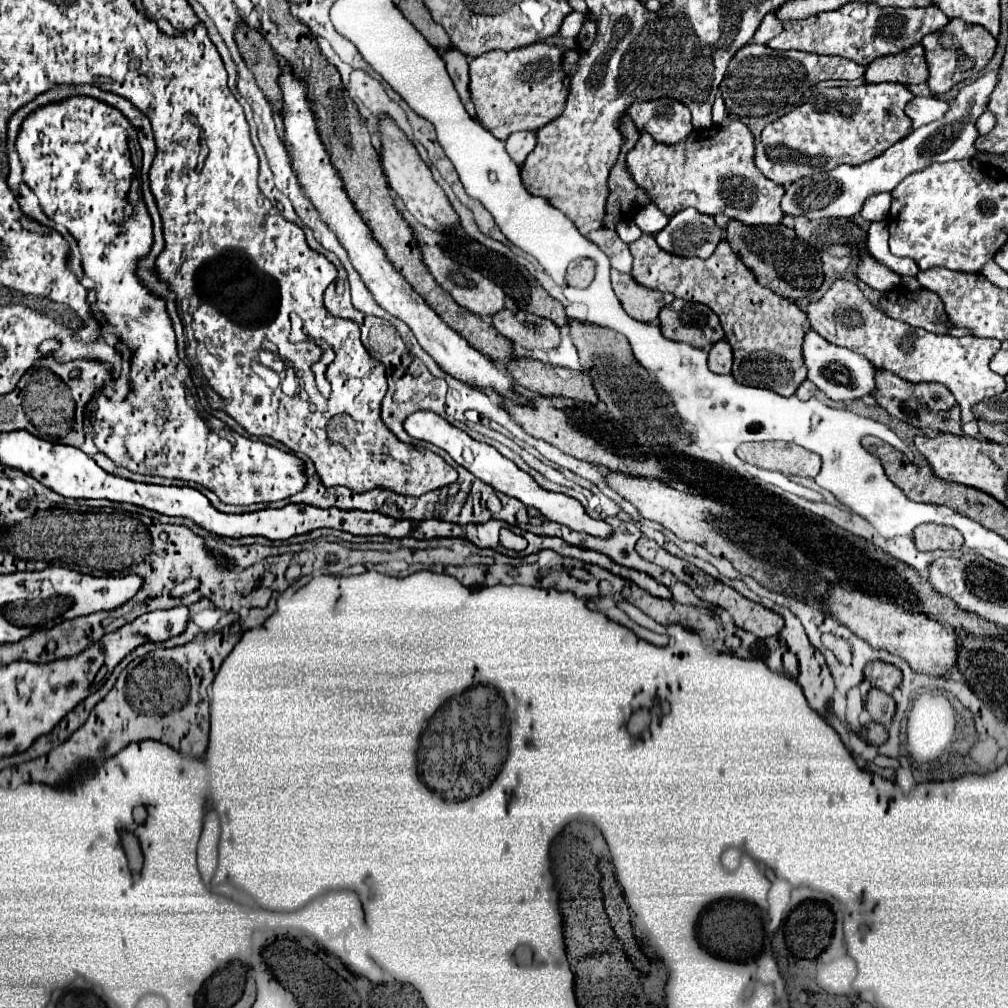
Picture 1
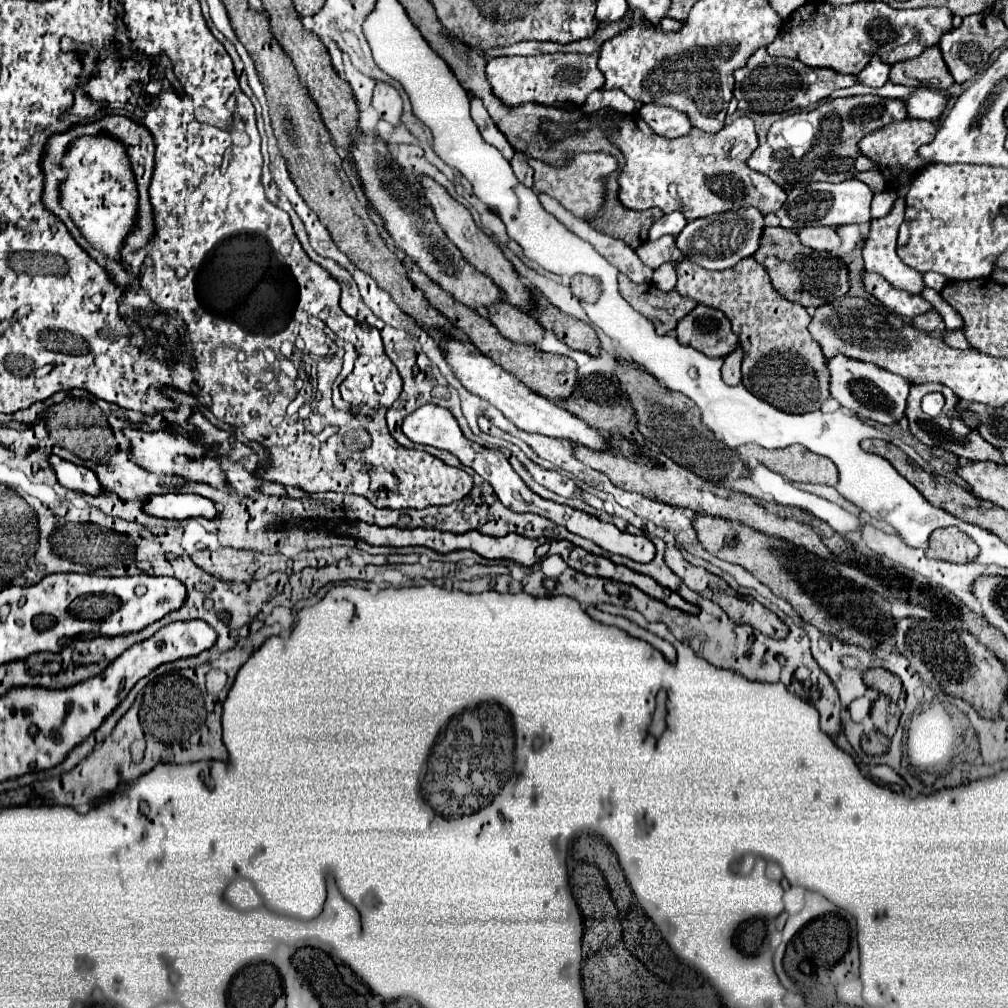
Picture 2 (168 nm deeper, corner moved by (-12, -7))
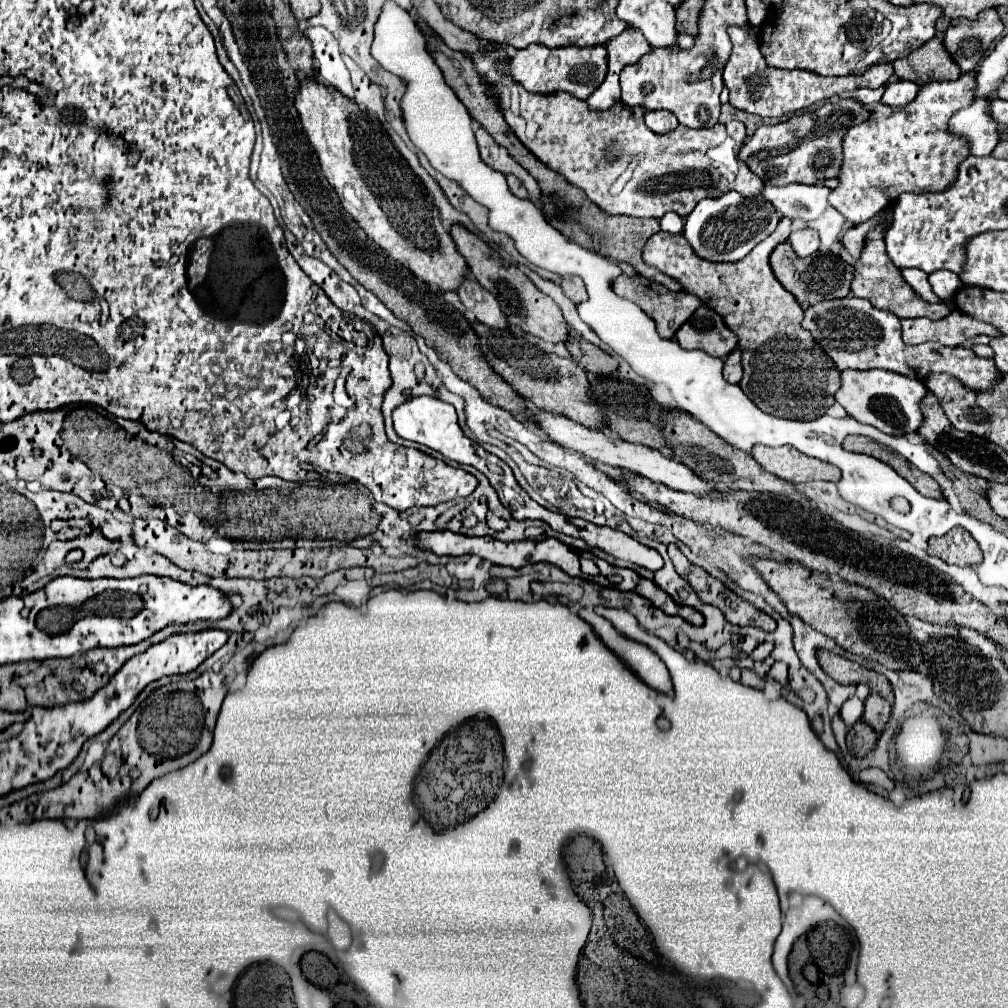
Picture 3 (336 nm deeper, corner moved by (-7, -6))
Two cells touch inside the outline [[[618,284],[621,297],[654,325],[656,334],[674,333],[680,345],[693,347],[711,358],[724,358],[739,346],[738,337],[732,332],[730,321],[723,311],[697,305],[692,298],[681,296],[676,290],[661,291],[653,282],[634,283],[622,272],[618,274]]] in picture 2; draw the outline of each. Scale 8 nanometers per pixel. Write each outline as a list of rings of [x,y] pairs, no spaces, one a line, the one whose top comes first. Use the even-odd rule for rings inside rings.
[[[622,272],[618,274],[618,284],[621,297],[631,305],[632,309],[640,313],[640,316],[644,316],[654,325],[654,330],[658,335],[674,333],[678,321],[697,306],[696,301],[693,301],[692,298],[681,296],[676,290],[669,292],[661,291],[653,282],[644,284],[634,283]]]
[[[697,305],[682,317],[674,334],[680,345],[693,347],[711,358],[724,358],[739,346],[726,314],[705,305]]]

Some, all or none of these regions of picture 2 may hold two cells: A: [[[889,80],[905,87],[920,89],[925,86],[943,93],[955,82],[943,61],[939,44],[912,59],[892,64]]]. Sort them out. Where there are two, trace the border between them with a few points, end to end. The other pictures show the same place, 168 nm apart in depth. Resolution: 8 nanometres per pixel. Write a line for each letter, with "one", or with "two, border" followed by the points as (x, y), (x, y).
A: one

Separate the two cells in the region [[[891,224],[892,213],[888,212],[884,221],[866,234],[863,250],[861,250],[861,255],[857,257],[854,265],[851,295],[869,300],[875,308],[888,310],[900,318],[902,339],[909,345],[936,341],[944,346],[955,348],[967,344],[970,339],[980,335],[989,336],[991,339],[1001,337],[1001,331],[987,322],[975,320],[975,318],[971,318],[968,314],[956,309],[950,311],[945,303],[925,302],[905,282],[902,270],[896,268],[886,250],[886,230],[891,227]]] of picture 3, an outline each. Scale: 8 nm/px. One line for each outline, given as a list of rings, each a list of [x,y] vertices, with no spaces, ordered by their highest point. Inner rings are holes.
[[[888,212],[884,221],[866,234],[863,250],[861,250],[861,255],[857,257],[857,261],[854,265],[851,295],[869,300],[875,308],[893,312],[893,314],[900,319],[925,317],[935,321],[946,318],[946,316],[950,314],[948,305],[945,303],[925,302],[925,300],[905,282],[902,270],[896,268],[891,258],[889,258],[886,250],[886,230],[891,227],[891,224],[892,213]]]
[[[956,309],[941,320],[919,317],[900,319],[900,323],[903,342],[909,345],[936,341],[955,348],[967,344],[976,336],[984,335],[991,339],[1002,336],[1001,331],[995,329],[993,325],[975,320]]]

